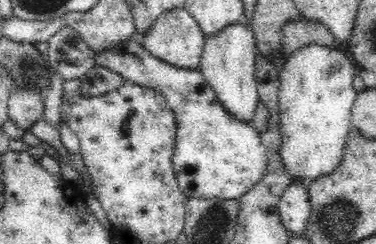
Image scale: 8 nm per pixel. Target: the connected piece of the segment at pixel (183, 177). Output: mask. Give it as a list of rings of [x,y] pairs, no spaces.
[[[135,36],[123,38],[94,53],[95,67],[116,71],[127,83],[153,88],[167,98],[177,122],[173,168],[185,196],[240,199],[263,179],[267,171],[267,146],[263,144],[262,133],[252,122],[233,116],[221,104],[199,69],[190,70],[163,62]]]

